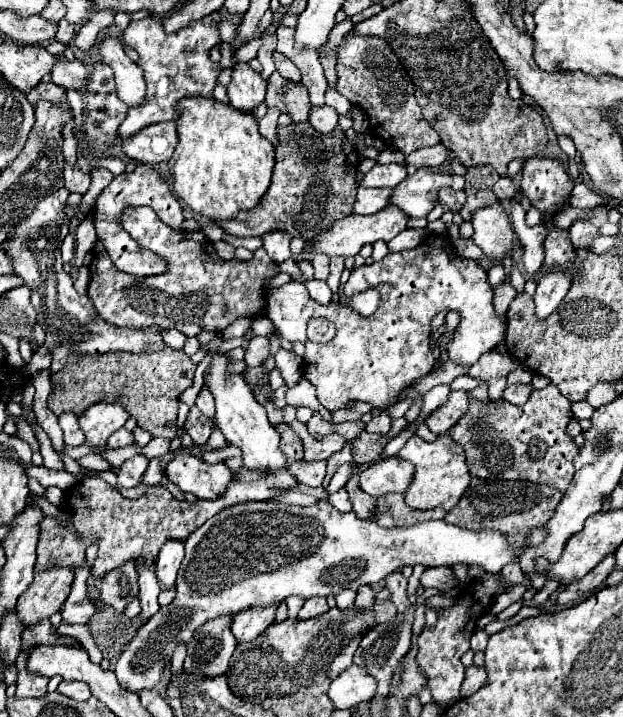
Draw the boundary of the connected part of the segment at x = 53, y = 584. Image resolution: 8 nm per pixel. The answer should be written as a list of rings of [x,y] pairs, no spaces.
[[[47,569],[35,573],[33,583],[17,601],[17,613],[23,625],[33,625],[57,613],[69,595],[73,579],[73,569]]]

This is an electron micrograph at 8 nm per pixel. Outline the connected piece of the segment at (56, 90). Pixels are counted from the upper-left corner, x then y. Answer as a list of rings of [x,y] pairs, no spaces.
[[[41,81],[35,89],[31,89],[27,99],[29,99],[31,105],[37,105],[39,101],[49,101],[49,103],[55,103],[57,107],[69,105],[67,97],[65,97],[65,87],[63,85],[55,85],[51,81]]]

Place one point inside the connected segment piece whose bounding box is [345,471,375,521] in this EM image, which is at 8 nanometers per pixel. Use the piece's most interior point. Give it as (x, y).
(363, 505)

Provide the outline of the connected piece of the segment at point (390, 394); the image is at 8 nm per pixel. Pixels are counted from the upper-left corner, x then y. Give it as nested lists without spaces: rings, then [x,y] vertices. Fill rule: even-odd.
[[[431,235],[425,239],[415,249],[401,251],[401,253],[387,253],[379,263],[373,265],[361,265],[351,271],[351,277],[345,285],[345,297],[351,297],[355,293],[367,291],[369,287],[377,289],[381,293],[381,305],[379,309],[363,317],[359,315],[353,307],[341,305],[331,301],[329,305],[321,305],[313,301],[307,293],[307,287],[301,285],[299,281],[289,281],[279,289],[269,289],[267,291],[267,303],[265,303],[265,315],[273,321],[275,329],[289,341],[301,341],[305,345],[305,355],[303,355],[303,377],[317,389],[317,399],[319,403],[329,409],[337,411],[347,407],[349,401],[367,401],[371,405],[387,405],[393,403],[395,397],[409,387],[415,379],[431,373],[433,367],[433,357],[429,349],[429,325],[431,319],[443,311],[443,309],[455,309],[461,313],[461,323],[459,329],[455,331],[455,337],[451,341],[451,359],[461,363],[461,365],[473,365],[477,359],[493,351],[497,343],[505,339],[505,315],[497,315],[493,309],[493,289],[487,281],[487,271],[473,259],[459,259],[453,251],[451,245],[445,237]],[[315,317],[325,317],[335,323],[337,333],[335,339],[329,343],[311,343],[305,337],[305,327],[309,319]]]

